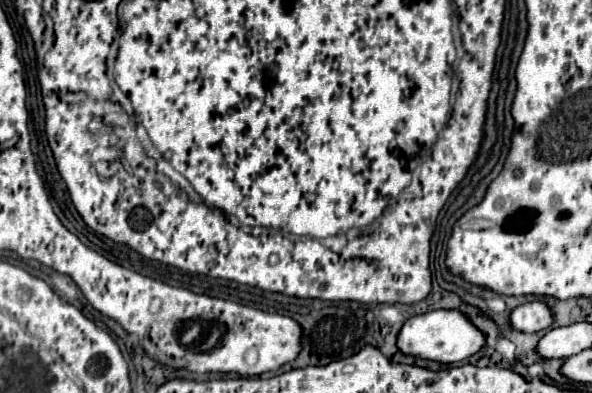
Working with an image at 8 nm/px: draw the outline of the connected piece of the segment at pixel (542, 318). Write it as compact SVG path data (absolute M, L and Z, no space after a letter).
M530 301L516 307L510 315L512 327L518 331L534 333L544 331L552 325L552 311L548 311L548 303L544 301Z

